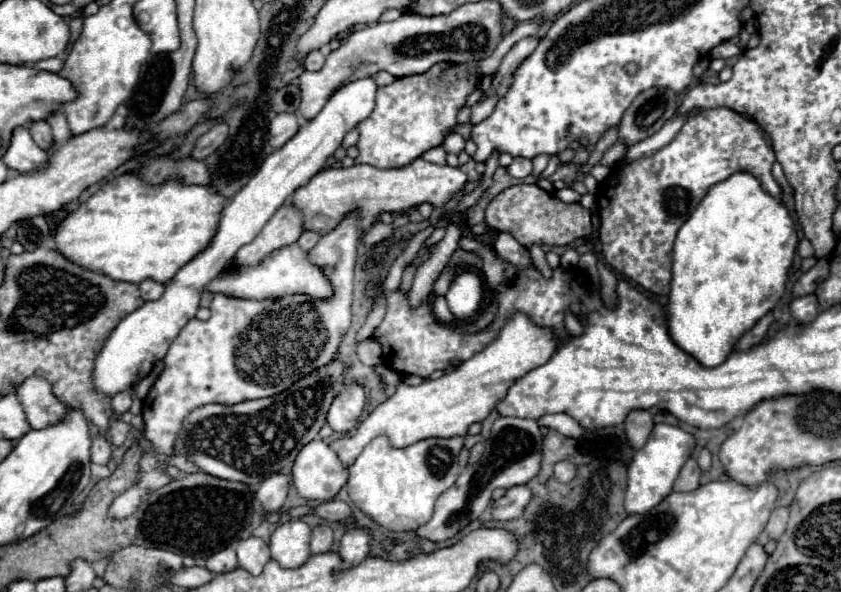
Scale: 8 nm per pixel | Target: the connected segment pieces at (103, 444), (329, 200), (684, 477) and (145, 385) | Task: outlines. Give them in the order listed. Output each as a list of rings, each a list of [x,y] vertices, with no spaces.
[[[95,424],[89,426],[91,434],[91,462],[93,464],[107,464],[111,458],[111,444],[107,436],[99,434],[99,428]]]
[[[417,158],[405,168],[397,170],[379,170],[373,166],[355,164],[351,168],[325,168],[315,174],[305,186],[295,190],[295,206],[305,214],[303,228],[325,234],[337,226],[337,220],[345,216],[345,212],[361,210],[361,226],[369,230],[377,222],[379,212],[407,212],[413,206],[429,202],[433,206],[443,206],[453,194],[457,194],[467,182],[467,176],[453,166],[439,166]]]
[[[689,458],[685,462],[685,466],[681,468],[681,474],[679,478],[675,480],[675,490],[677,492],[691,492],[693,488],[699,486],[699,476],[701,476],[701,470],[697,466],[697,460],[695,458]]]
[[[157,362],[155,366],[153,366],[153,370],[149,372],[149,376],[145,376],[139,384],[137,384],[137,388],[135,388],[135,394],[143,400],[145,396],[147,396],[147,392],[149,392],[149,388],[153,386],[153,382],[157,380],[157,376],[161,374],[161,370],[163,370],[163,362]]]

